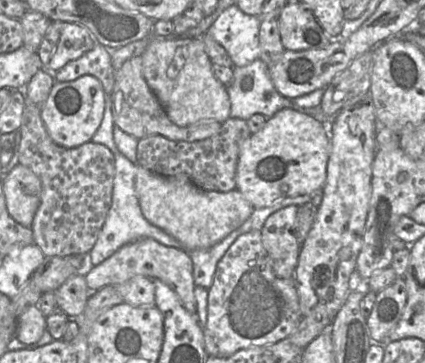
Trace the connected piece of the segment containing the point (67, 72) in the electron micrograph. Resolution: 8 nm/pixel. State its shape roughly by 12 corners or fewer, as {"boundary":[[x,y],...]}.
{"boundary":[[96,45],[55,73],[56,82],[96,77],[111,95],[116,71],[109,49]]}

